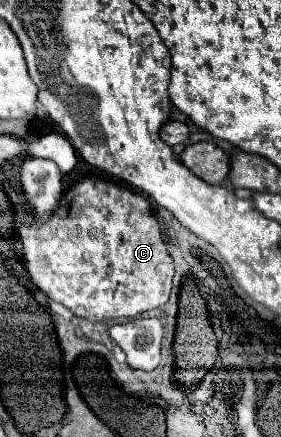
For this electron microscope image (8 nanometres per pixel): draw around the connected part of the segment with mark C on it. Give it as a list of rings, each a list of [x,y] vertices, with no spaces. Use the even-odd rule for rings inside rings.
[[[85,177],[61,195],[55,213],[43,225],[19,225],[17,237],[23,243],[25,269],[31,281],[53,301],[63,303],[73,315],[93,323],[133,319],[143,311],[167,303],[173,279],[173,257],[163,241],[161,225],[153,213],[151,201],[131,189],[101,179]]]

